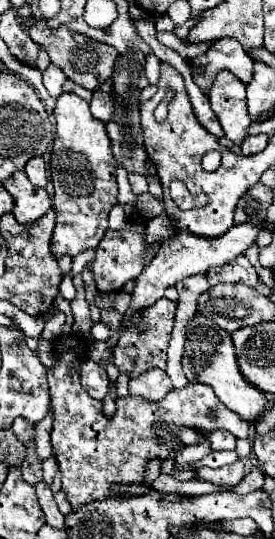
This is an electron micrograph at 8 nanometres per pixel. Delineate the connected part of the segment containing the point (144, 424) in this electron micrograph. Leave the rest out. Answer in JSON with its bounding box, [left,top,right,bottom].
[47,338,249,510]

